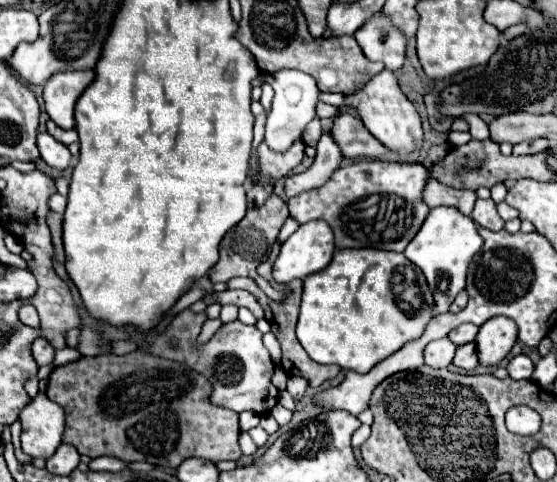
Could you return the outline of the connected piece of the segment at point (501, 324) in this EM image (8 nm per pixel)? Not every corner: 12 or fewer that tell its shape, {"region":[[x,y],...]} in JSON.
{"region":[[488,319],[478,335],[480,365],[498,365],[516,343],[514,321]]}

